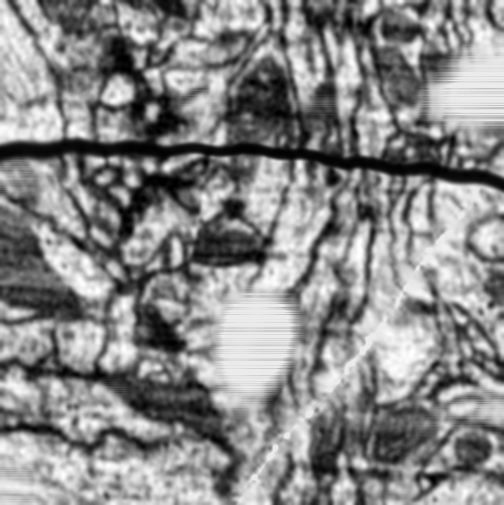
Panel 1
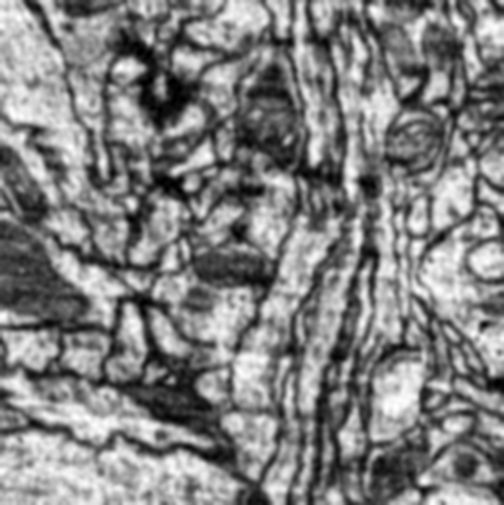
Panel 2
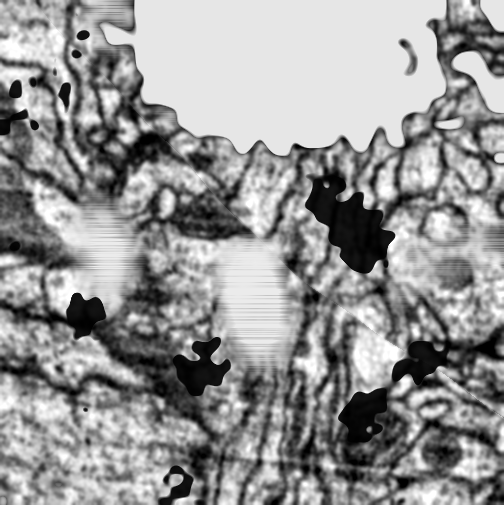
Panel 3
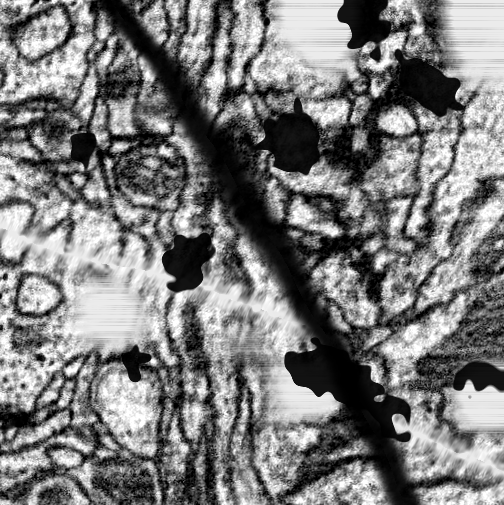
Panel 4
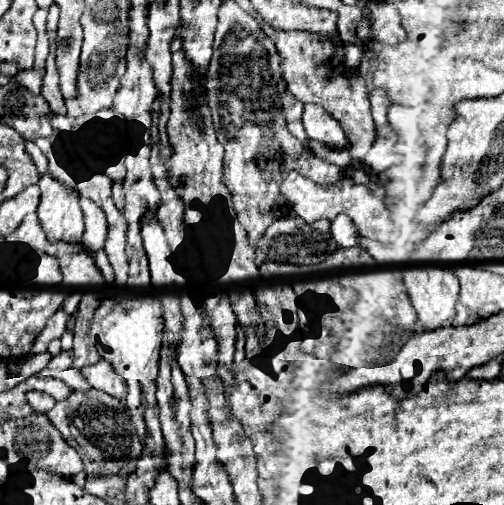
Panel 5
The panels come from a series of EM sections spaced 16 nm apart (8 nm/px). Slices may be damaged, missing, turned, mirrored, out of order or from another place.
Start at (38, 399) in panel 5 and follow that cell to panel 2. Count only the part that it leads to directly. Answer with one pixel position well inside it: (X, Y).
(461, 424)

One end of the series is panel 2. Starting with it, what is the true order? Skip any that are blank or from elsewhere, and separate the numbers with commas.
2, 4, 1, 3, 5

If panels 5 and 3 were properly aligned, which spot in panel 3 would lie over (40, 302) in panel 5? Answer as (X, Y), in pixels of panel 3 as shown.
(441, 294)

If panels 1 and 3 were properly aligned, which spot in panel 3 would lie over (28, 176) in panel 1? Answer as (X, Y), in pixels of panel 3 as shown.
(23, 134)

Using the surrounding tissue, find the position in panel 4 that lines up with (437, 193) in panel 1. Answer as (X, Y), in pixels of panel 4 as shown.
(112, 245)

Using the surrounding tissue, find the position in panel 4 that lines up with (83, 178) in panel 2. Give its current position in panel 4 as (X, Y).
(435, 232)

